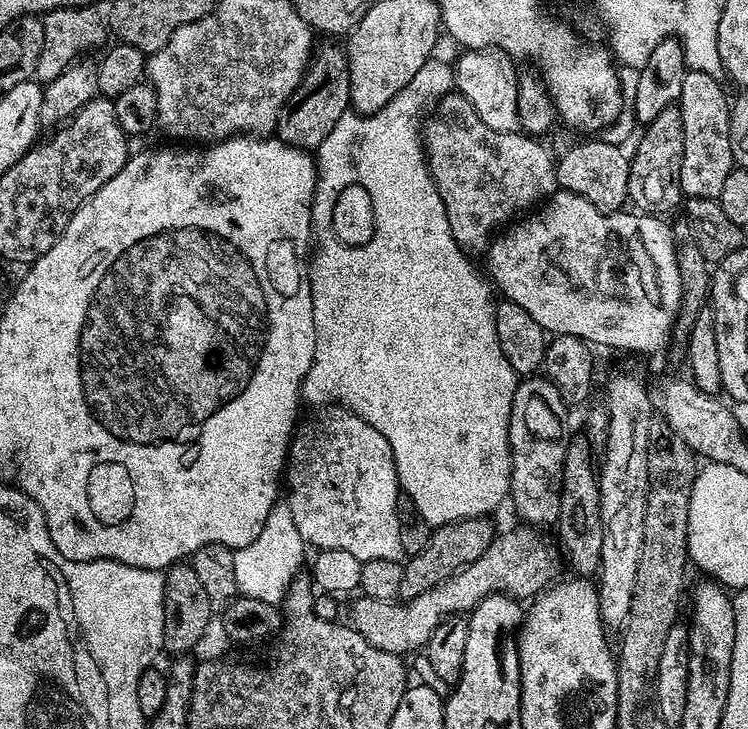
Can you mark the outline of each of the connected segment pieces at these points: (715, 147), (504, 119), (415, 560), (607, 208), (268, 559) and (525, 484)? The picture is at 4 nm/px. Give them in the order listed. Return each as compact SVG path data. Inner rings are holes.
M689 70L682 82L682 94L678 107L684 122L686 134L686 150L682 154L682 170L680 171L680 190L685 197L697 200L716 200L722 194L722 186L732 173L732 151L730 150L730 96L724 93L721 81L705 72Z
M464 50L456 60L456 88L474 106L478 118L490 130L519 132L520 107L518 106L518 72L512 69L513 57L499 50Z
M491 519L459 520L453 524L444 524L431 533L429 542L424 550L416 555L409 555L404 564L404 573L400 583L400 596L405 601L413 600L418 594L426 594L434 586L456 575L460 569L470 562L482 558L485 550L492 545L494 531L492 532Z
M584 138L581 144L565 150L556 160L556 182L563 191L573 192L586 202L592 202L603 212L619 212L629 203L628 183L630 182L629 153L623 152L616 144L604 138Z
M277 502L270 510L270 518L266 518L266 526L262 526L262 534L258 534L250 546L234 551L237 593L241 597L279 605L292 580L301 575L300 563L304 560L304 551L306 545L302 534L298 534L298 526L294 526L294 514L290 514L287 503Z
M533 374L517 383L508 427L512 451L510 504L516 507L525 525L555 525L560 519L562 470L570 439L568 412L570 406L547 376Z

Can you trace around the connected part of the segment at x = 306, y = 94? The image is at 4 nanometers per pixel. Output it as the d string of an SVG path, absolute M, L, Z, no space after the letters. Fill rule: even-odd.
M324 44L315 49L308 69L304 71L302 82L288 99L287 105L280 111L280 120L276 123L275 135L284 143L302 148L315 150L320 143L334 130L338 118L349 111L350 70L348 69L348 53L336 44Z

